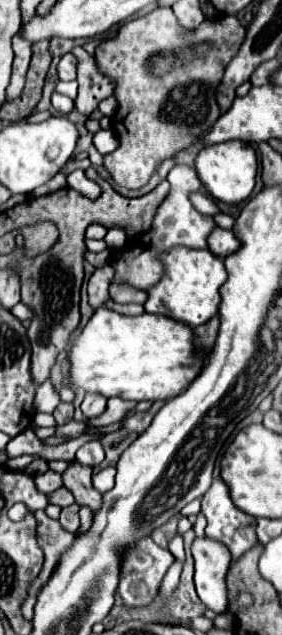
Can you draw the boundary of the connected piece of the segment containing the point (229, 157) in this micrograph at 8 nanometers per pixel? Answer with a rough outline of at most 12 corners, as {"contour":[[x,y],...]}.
{"contour":[[241,140],[195,156],[207,194],[239,204],[257,180],[257,152]]}

